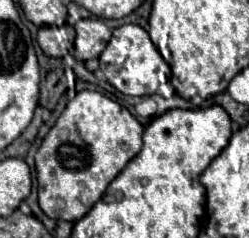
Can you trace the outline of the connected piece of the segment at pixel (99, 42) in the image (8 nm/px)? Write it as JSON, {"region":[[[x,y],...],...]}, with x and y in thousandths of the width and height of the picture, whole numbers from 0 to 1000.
{"region":[[[390,76],[317,84],[297,122],[309,134],[297,164],[297,239],[325,261],[398,244],[398,227],[446,168],[446,126]]]}

